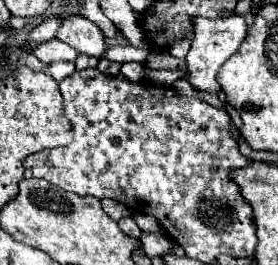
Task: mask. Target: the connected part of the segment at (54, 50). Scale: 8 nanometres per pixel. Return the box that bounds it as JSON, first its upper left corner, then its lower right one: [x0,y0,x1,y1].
[34,39,78,63]

